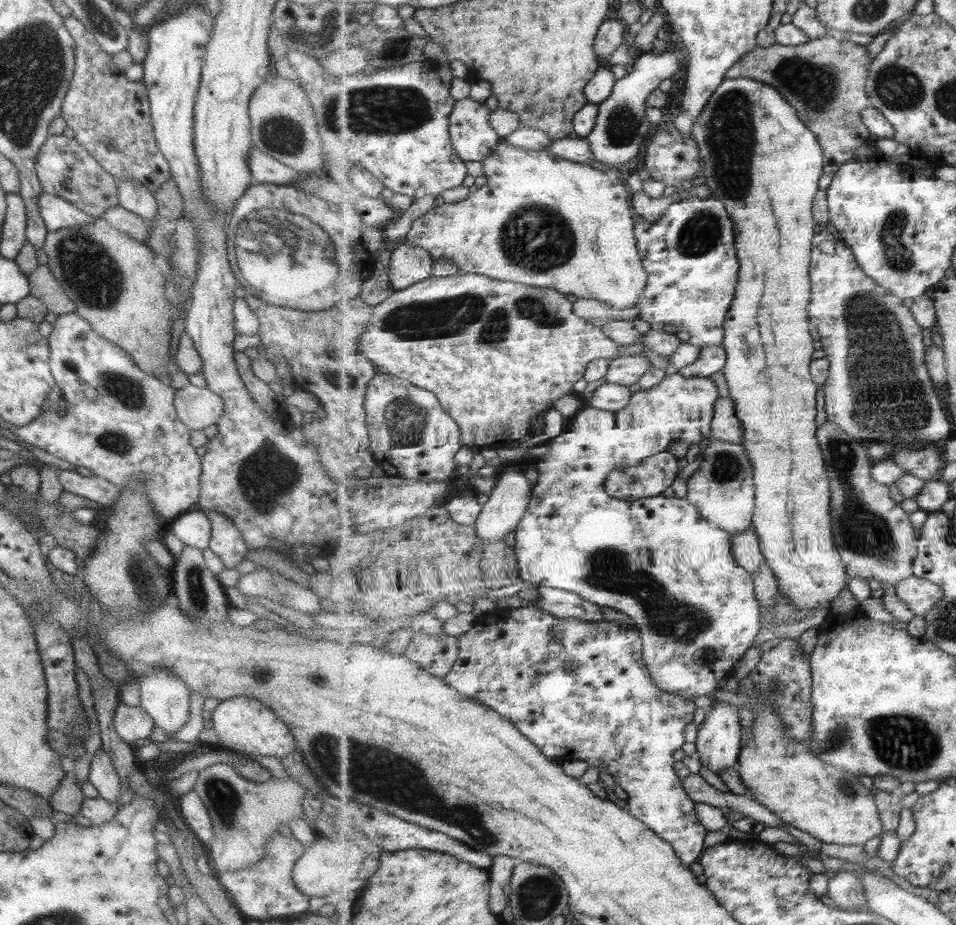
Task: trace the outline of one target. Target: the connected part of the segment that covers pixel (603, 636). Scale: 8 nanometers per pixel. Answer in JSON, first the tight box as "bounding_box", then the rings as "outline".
{"bounding_box":[444,605,710,866],"outline":[[[537,605],[514,609],[499,607],[490,608],[480,614],[475,619],[472,628],[460,635],[458,639],[460,640],[460,654],[455,666],[453,666],[449,675],[444,678],[447,685],[499,712],[500,716],[515,724],[515,727],[528,740],[533,741],[542,750],[545,757],[550,759],[557,757],[559,762],[566,759],[582,760],[588,764],[588,767],[594,768],[598,772],[601,772],[601,768],[604,767],[607,773],[612,776],[614,782],[628,792],[627,809],[630,811],[631,816],[647,824],[647,827],[651,828],[659,837],[672,844],[675,852],[678,853],[679,858],[686,866],[691,866],[693,862],[699,860],[699,856],[706,849],[705,836],[710,831],[704,828],[699,821],[696,810],[697,803],[687,794],[684,781],[681,780],[675,770],[676,761],[674,758],[675,753],[685,744],[685,728],[695,721],[695,714],[698,710],[697,704],[693,700],[665,693],[654,684],[650,669],[645,664],[642,636],[633,622],[622,625],[621,623],[609,621],[589,621],[577,618],[561,619],[555,617],[553,613],[537,607]]]}

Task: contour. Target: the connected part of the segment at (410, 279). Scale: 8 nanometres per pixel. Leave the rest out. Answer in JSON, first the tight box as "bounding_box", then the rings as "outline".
{"bounding_box":[385,242,435,291],"outline":[[[404,242],[391,250],[390,265],[385,275],[395,291],[405,290],[428,280],[434,272],[435,264],[435,258],[427,249]]]}

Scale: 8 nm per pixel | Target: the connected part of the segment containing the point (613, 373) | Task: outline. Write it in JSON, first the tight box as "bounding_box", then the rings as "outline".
{"bounding_box":[605,354,653,386],"outline":[[[647,354],[627,355],[612,360],[605,382],[615,382],[621,386],[637,384],[647,371],[651,371],[653,362]]]}

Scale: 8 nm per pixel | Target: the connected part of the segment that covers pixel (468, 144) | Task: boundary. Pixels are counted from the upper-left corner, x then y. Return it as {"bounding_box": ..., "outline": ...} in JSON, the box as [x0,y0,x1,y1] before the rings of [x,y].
{"bounding_box":[451,96,501,161],"outline":[[[470,96],[455,103],[451,113],[451,142],[463,160],[483,161],[501,142],[491,126],[492,110],[485,102],[478,104]]]}

